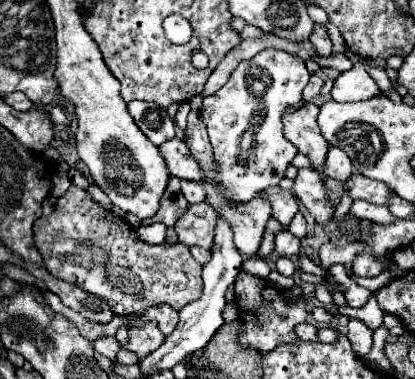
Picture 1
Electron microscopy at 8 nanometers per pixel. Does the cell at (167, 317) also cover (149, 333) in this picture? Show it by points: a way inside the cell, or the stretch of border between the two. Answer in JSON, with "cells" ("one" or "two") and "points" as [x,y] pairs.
{"cells":"two","points":[[128,327],[132,327],[133,325],[143,325],[145,321],[156,321],[158,323],[159,329],[167,337]]}

